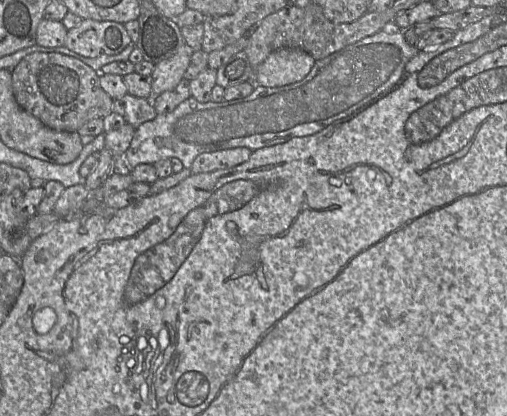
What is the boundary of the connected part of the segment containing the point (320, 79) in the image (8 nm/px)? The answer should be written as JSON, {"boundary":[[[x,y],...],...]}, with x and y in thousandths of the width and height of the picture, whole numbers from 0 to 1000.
{"boundary":[[[795,72],[781,79],[748,75],[698,106],[623,144],[609,178],[596,192],[544,209],[523,209],[503,200],[499,221],[481,236],[434,245],[389,243],[381,231],[357,245],[339,269],[310,274],[296,291],[266,310],[256,351],[239,394],[245,406],[290,392],[304,394],[316,382],[351,380],[361,401],[377,406],[383,382],[396,368],[438,358],[489,353],[497,363],[560,344],[580,329],[621,322],[663,291],[694,279],[775,209],[797,173],[803,149],[822,127],[819,111],[801,101]]]}

